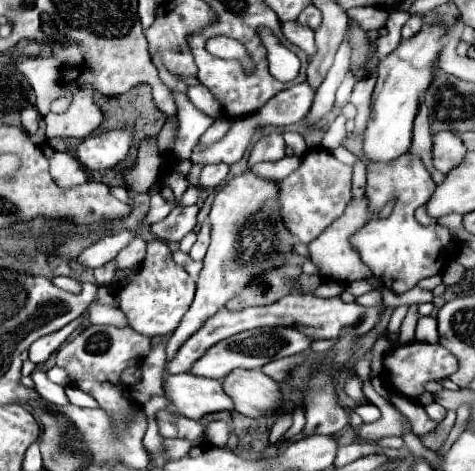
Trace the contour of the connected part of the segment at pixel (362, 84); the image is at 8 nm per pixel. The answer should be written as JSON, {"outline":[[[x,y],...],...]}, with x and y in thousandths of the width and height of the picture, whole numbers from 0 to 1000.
{"outline":[[[758,168],[745,180],[745,197],[737,206],[737,219],[745,219],[754,231],[749,274],[741,280],[745,285],[762,282],[771,274],[771,261],[779,253],[779,206],[783,206],[787,180],[792,180],[792,168]]]}

